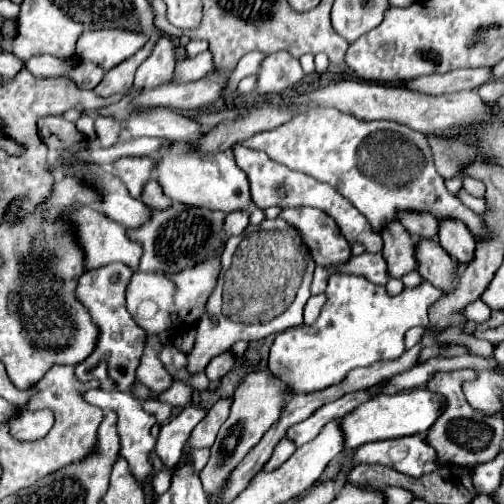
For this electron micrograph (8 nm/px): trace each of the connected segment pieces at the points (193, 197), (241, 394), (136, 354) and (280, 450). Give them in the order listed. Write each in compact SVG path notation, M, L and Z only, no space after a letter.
M163 148L161 160L157 164L157 180L163 184L165 194L187 206L221 210L225 214L237 210L249 210L251 194L246 174L235 164L233 152L217 152L217 154L195 154L187 148Z
M269 370L263 372L249 372L247 378L239 384L233 404L231 404L231 414L221 426L215 444L211 446L211 456L205 468L199 472L199 478L203 482L203 488L207 494L217 494L221 486L225 486L225 478L235 470L235 466L245 458L245 454L261 440L261 436L269 430L269 426L279 418L281 406L289 400L289 392L275 382L275 378L269 378Z
M117 262L113 266L101 266L97 270L87 270L79 278L77 286L77 298L81 304L85 304L99 326L99 342L95 352L75 366L75 376L83 382L99 380L103 390L129 390L135 382L135 370L139 366L143 346L145 346L145 330L133 322L133 316L125 308L125 290L129 284L129 278L133 276L133 270L125 266L123 262Z
M281 438L279 444L275 446L275 450L273 450L273 456L269 458L269 462L265 462L263 472L271 472L271 470L275 470L277 466L281 466L293 452L295 452L295 444L289 442L289 438Z

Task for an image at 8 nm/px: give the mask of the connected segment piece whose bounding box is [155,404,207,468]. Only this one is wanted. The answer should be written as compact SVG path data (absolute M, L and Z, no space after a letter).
M189 404L171 422L161 426L155 452L163 460L165 466L175 468L191 430L205 418L205 414L207 410L203 404Z

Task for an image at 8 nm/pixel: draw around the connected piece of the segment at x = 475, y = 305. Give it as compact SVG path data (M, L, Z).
M475 300L461 310L461 316L465 318L465 322L483 322L491 316L491 310L483 300Z

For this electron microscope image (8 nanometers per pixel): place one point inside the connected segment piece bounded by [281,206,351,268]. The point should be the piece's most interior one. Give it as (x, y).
(328, 247)

